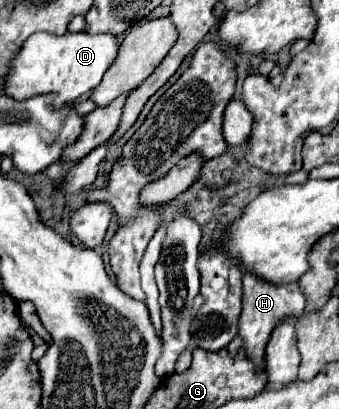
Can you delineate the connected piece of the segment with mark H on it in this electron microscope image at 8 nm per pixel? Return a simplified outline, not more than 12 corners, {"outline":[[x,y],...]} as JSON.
{"outline":[[244,271],[240,337],[258,367],[272,327],[304,311],[298,283]]}

